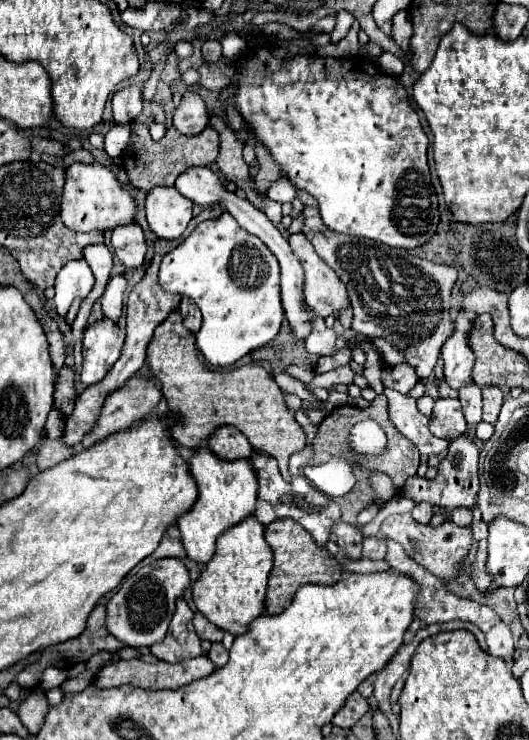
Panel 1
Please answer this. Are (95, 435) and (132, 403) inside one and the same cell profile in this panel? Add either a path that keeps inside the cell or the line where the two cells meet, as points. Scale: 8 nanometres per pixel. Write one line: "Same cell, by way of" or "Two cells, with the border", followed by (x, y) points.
Same cell, by way of (127, 410)

